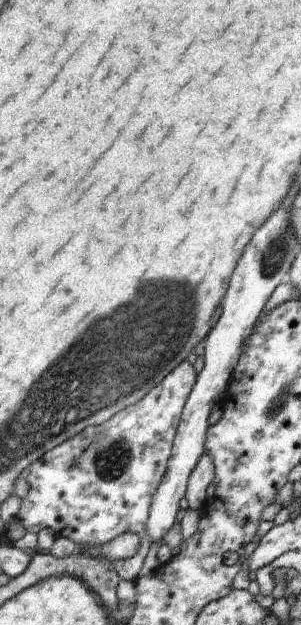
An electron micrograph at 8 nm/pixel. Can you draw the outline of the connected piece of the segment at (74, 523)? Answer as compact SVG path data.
M185 360L140 402L116 413L108 422L89 426L65 443L43 453L27 469L30 492L21 499L17 516L25 531L38 534L42 529L49 529L56 536L68 533L79 547L100 546L131 532L139 538L138 552L132 558L115 560L112 565L120 580L136 581L152 544L146 532L151 500L166 474L181 416L196 381L195 368Z

